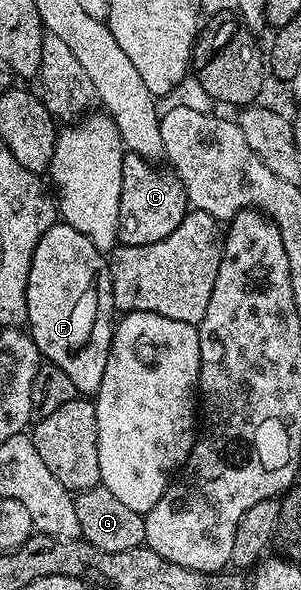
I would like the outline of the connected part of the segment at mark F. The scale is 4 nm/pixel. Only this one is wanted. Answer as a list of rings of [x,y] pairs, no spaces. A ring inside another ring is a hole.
[[[62,223],[49,227],[49,231],[41,235],[29,267],[25,325],[40,354],[50,364],[61,367],[61,371],[65,371],[65,375],[73,379],[73,387],[80,394],[94,395],[99,392],[101,379],[105,376],[105,363],[109,359],[111,334],[116,317],[108,258],[99,253],[97,247],[93,247],[93,243],[89,243],[85,235],[81,235],[81,231]]]

